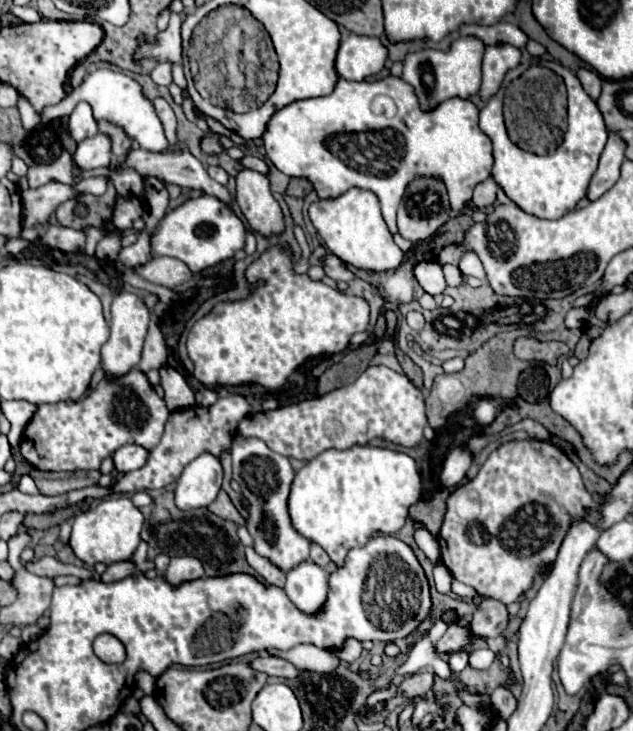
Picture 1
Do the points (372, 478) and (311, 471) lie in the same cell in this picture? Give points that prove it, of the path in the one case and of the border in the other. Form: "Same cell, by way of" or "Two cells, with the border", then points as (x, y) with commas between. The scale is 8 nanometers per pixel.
Same cell, by way of (343, 469)

